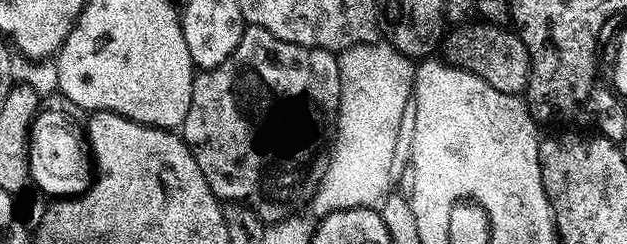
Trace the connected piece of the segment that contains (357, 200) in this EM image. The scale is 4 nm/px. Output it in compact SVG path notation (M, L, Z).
M388 42L357 44L341 53L340 106L338 122L334 129L334 139L330 149L330 161L324 170L324 178L318 184L314 197L310 199L309 211L321 218L329 212L349 208L376 208L381 210L392 191L391 161L395 153L397 134L403 131L402 119L407 119L408 105L414 95L415 65L411 57L397 52Z

